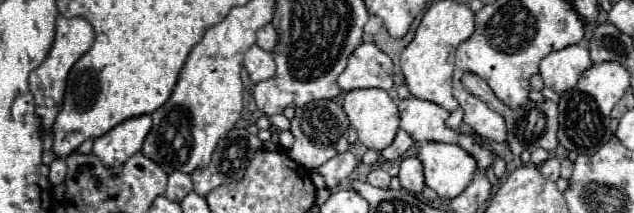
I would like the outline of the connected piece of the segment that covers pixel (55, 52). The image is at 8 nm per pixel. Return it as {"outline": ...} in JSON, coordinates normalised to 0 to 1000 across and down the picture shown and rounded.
{"outline":[[[91,80],[88,89],[88,174],[85,174],[85,211],[73,268],[73,286],[47,343],[47,437],[54,446],[54,484],[57,484],[57,531],[69,577],[69,606],[79,615],[85,587],[85,549],[91,540],[91,521],[98,512],[98,474],[101,474],[101,427],[104,427],[104,362],[107,333],[114,324],[114,305],[145,221],[148,202],[148,136],[145,117],[129,89],[129,80]]]}

